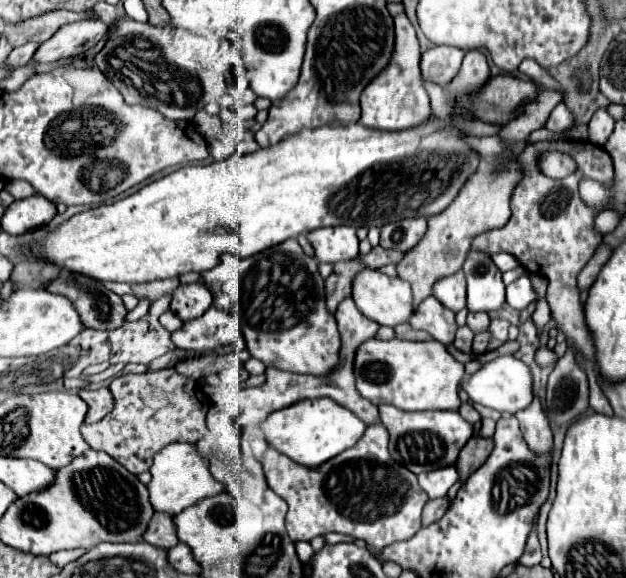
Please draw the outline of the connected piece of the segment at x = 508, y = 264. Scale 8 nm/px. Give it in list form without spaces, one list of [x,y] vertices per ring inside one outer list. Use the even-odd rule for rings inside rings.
[[[501,252],[501,254],[493,254],[491,258],[493,258],[495,266],[497,266],[501,272],[505,272],[505,270],[513,270],[513,268],[519,266],[519,260],[517,260],[515,256],[511,256],[511,254],[505,254],[505,252]]]

